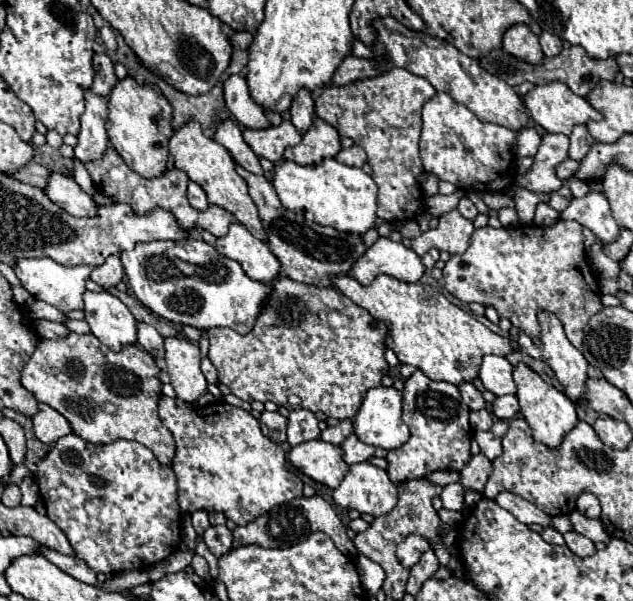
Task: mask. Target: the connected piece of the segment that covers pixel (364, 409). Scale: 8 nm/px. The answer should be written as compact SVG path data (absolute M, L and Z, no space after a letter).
M385 386L367 390L365 398L361 400L361 408L357 416L353 418L353 432L357 434L361 442L371 444L375 448L395 450L403 446L409 440L409 428L401 420L401 392L395 388L385 388Z

